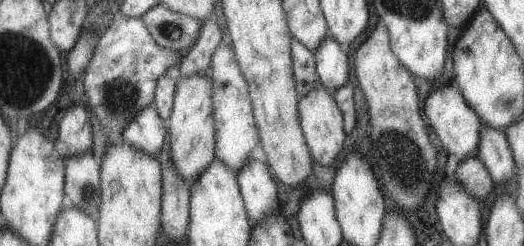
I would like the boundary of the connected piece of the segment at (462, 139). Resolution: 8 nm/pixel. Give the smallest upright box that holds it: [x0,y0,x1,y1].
[422,82,482,162]

